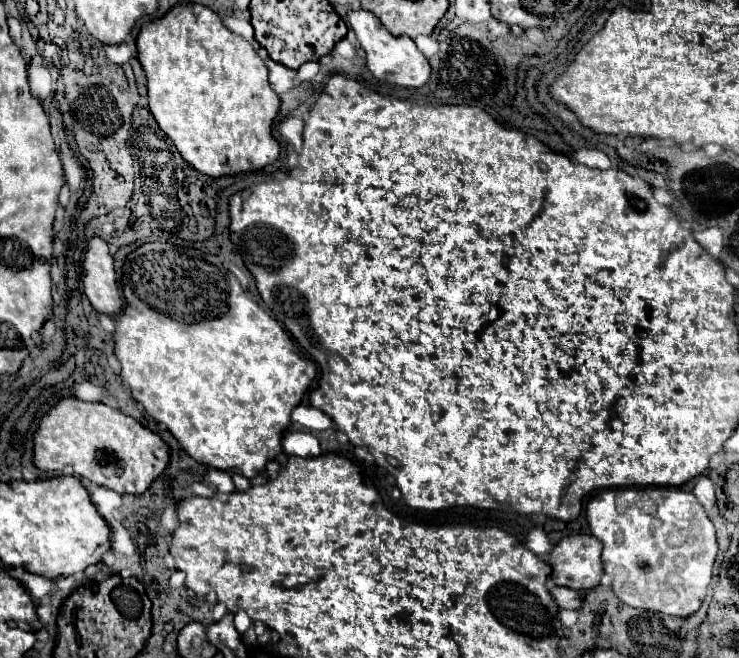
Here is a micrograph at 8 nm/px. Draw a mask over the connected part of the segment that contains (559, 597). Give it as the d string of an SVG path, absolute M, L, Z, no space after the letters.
M554 586L550 588L550 594L554 596L554 602L560 608L568 608L568 610L578 610L582 604L582 594L578 590L570 590L570 588L560 588Z

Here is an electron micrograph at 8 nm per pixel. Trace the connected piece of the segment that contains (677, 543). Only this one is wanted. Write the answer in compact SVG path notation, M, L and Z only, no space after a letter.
M672 486L604 490L588 502L586 520L590 534L604 546L602 566L604 574L608 574L612 580L610 588L624 604L682 618L694 614L700 608L712 580L712 566L716 560L718 544L714 526L692 492Z

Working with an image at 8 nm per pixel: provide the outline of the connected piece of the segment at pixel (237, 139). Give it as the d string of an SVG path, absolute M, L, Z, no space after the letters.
M176 4L162 18L142 24L142 28L138 32L136 46L138 46L138 60L140 60L140 64L142 64L144 72L146 72L146 88L148 88L148 106L150 106L150 112L156 118L158 126L162 128L162 132L174 142L174 146L178 148L178 152L182 154L182 158L188 164L192 164L198 172L202 172L206 176L212 176L212 178L218 178L218 176L224 176L224 174L238 174L238 172L246 172L246 170L260 170L260 168L264 168L266 164L270 164L270 162L274 162L278 158L280 144L272 136L272 120L278 114L280 98L278 98L278 94L268 84L268 70L266 70L262 58L252 48L252 44L246 42L242 36L232 34L222 24L220 16L214 10L210 10L210 8L202 6L202 4Z

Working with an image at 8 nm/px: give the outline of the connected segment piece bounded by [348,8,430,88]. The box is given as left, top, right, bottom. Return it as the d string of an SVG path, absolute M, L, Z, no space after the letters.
M350 10L348 22L356 32L360 46L366 50L366 66L368 70L384 82L404 86L404 88L420 88L430 78L430 64L426 56L416 48L412 38L406 36L392 36L378 18L374 18L368 10Z

